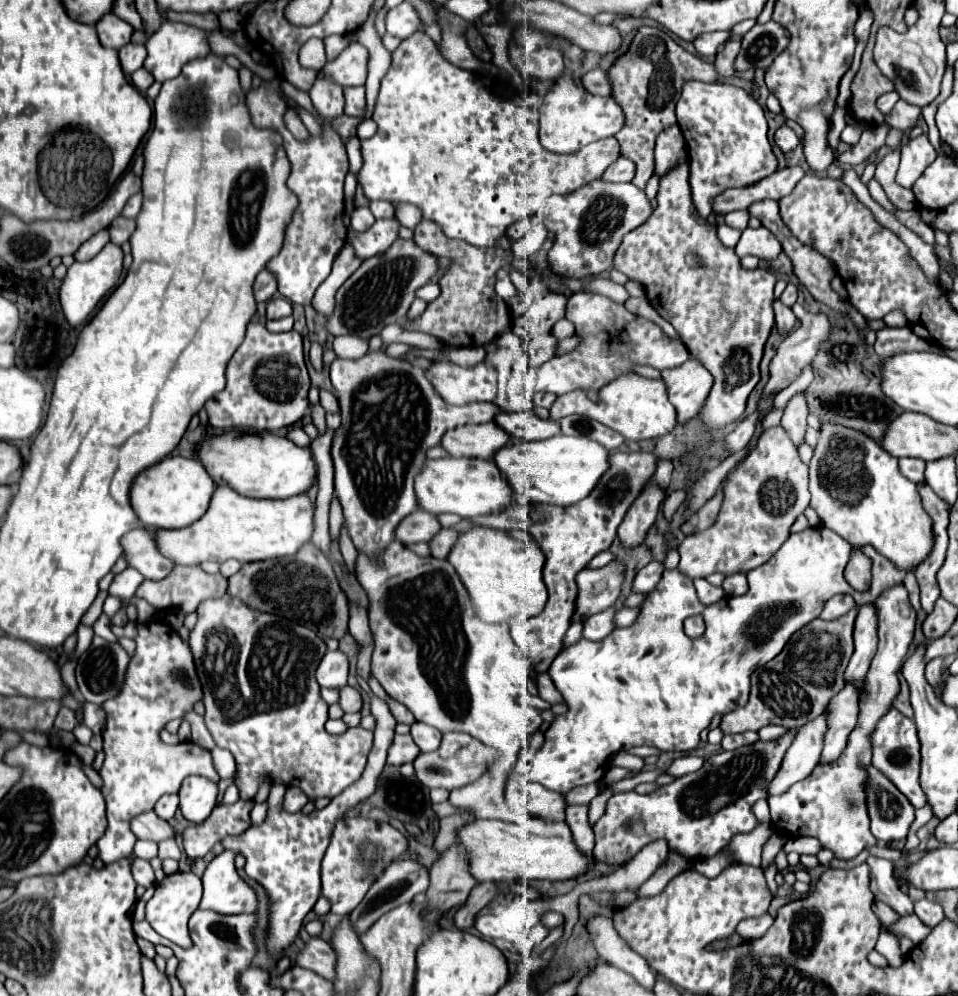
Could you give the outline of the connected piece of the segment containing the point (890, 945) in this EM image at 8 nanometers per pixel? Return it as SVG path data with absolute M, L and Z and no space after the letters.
M880 934L878 942L876 942L876 950L886 956L890 966L900 966L904 962L904 956L900 952L900 940L892 934Z

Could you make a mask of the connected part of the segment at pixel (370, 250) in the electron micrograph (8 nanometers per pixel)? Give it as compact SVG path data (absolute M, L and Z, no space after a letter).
M376 220L364 232L348 232L348 244L352 244L354 254L360 260L384 254L392 242L398 238L398 220Z

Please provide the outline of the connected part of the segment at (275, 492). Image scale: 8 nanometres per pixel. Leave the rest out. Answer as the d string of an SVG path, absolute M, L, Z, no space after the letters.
M270 432L216 434L198 444L196 458L206 472L214 476L216 484L232 486L238 494L248 498L290 498L306 492L316 478L316 462L312 452Z

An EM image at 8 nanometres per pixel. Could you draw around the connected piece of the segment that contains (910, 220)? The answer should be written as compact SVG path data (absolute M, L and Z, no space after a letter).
M896 208L896 218L904 224L904 226L908 226L912 232L916 232L924 242L928 242L928 244L934 244L934 232L920 220L920 216L918 216L918 212L916 210L910 210L910 212L904 212L904 210L900 210L900 208Z

